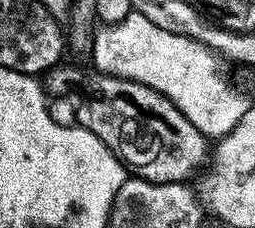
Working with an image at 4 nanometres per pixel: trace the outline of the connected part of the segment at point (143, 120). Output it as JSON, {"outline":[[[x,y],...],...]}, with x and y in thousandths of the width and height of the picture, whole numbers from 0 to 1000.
{"outline":[[[263,276],[220,281],[165,338],[161,364],[180,417],[200,430],[310,421],[306,557],[380,588],[380,605],[396,605],[396,623],[412,623],[412,640],[435,658],[435,671],[482,706],[533,776],[588,803],[710,807],[745,794],[745,772],[761,776],[800,732],[820,684],[816,601],[796,596],[788,570],[773,570],[773,553],[757,553],[757,535],[741,535],[741,518],[725,518],[725,500],[710,500],[710,482],[694,482],[678,447],[663,447],[663,430],[647,430],[584,377],[553,377],[553,360],[412,333],[400,316],[369,307],[345,311],[349,320],[322,316],[318,303]]]}

